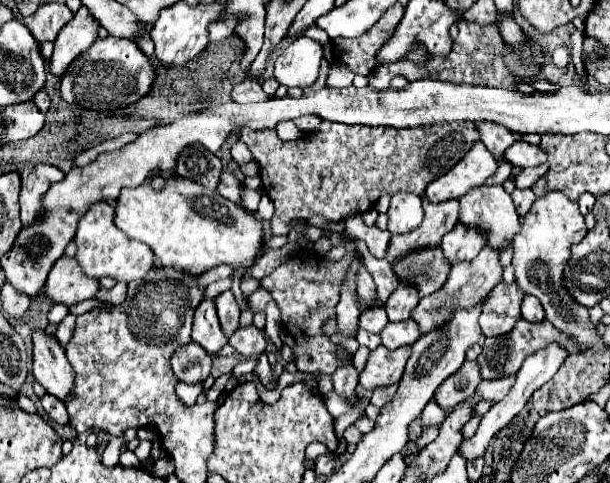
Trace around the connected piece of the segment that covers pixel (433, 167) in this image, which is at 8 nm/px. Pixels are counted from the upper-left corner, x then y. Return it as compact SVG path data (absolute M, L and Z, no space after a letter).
M323 121L321 129L313 135L292 141L281 141L275 129L241 129L239 137L259 163L263 189L275 203L271 235L287 235L291 221L309 219L313 213L329 221L363 213L375 207L383 193L393 195L407 191L421 195L425 185L447 173L467 155L467 149L479 141L473 123L435 123L431 127L393 129L347 127Z

